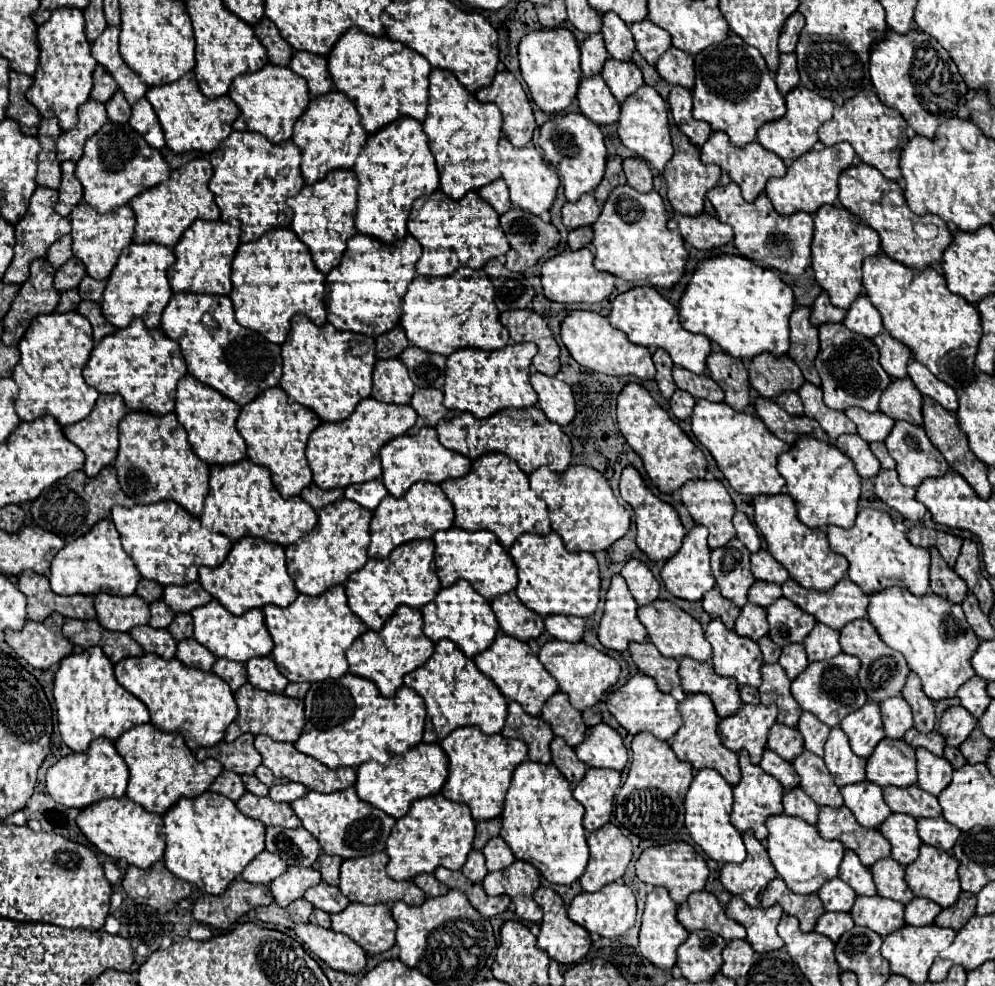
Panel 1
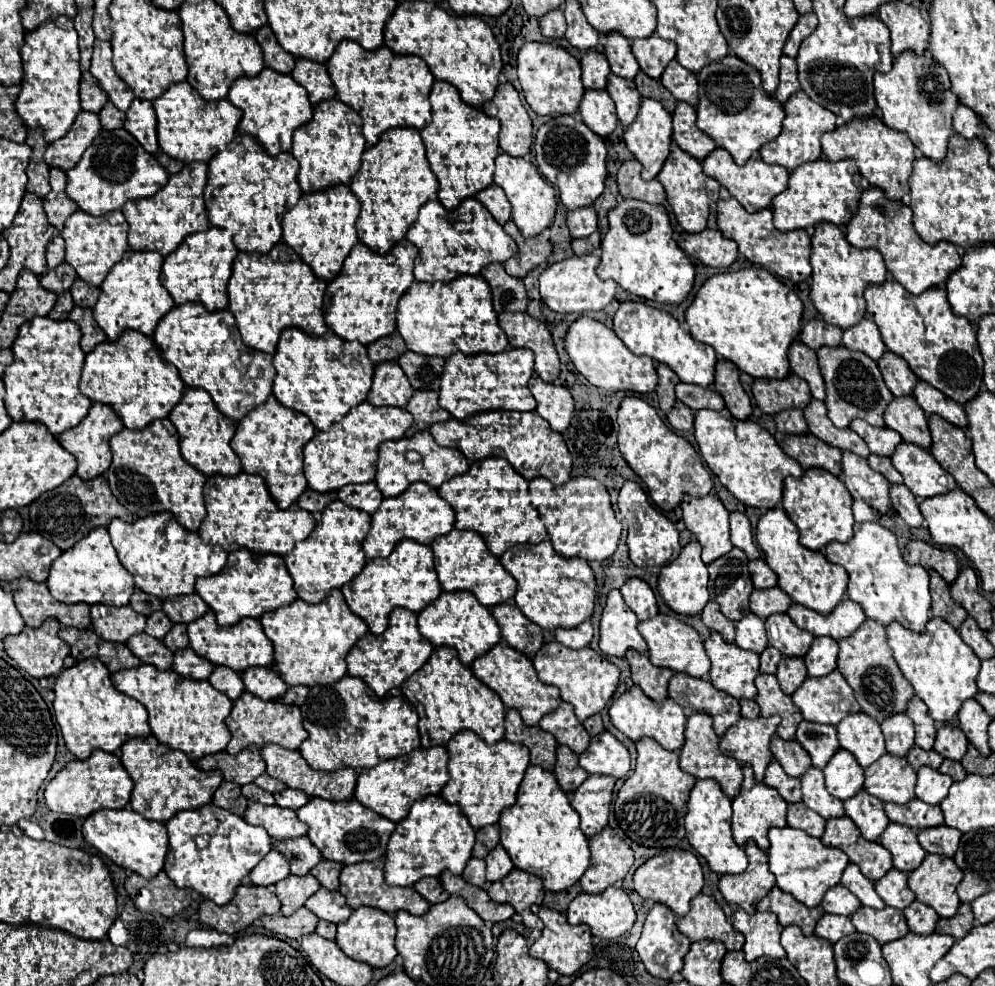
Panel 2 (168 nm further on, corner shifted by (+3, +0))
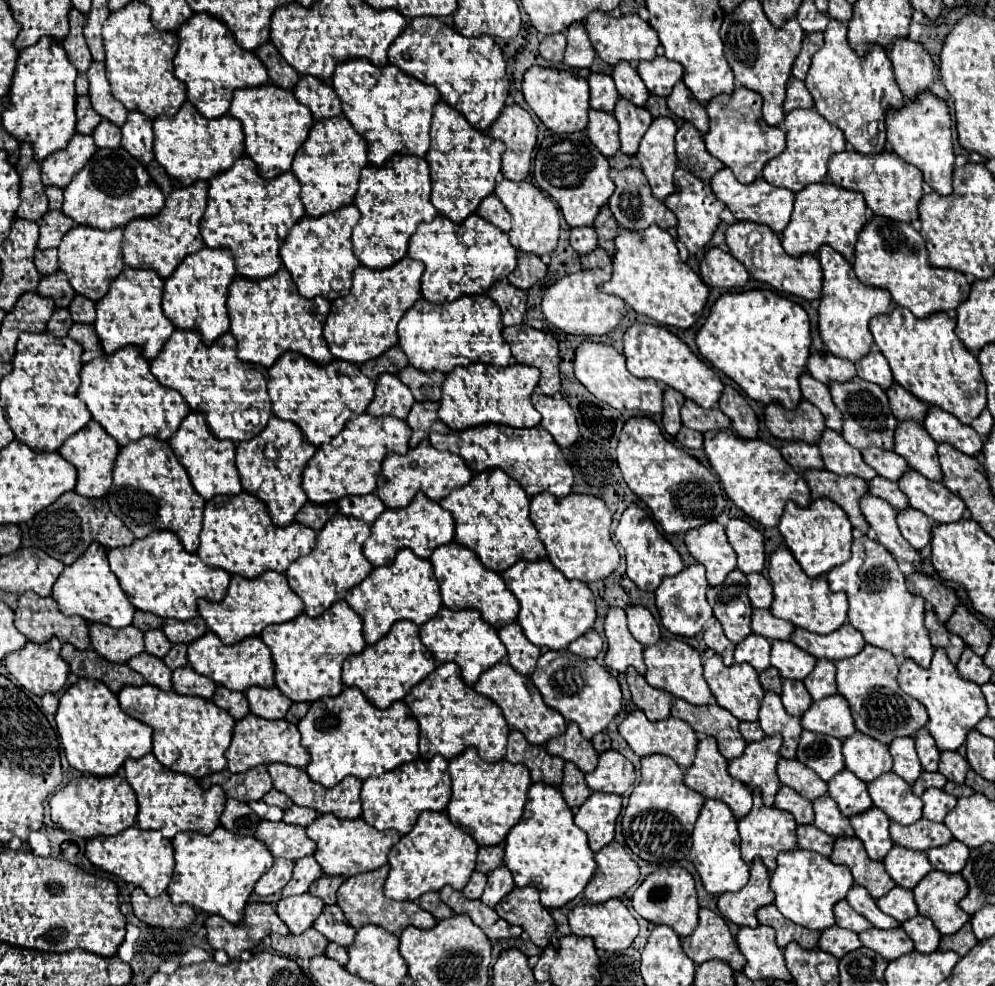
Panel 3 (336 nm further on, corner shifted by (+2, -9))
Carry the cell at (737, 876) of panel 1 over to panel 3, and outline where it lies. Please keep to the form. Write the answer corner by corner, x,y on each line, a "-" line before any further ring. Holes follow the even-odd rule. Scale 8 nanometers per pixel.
754,859
750,865
750,881
738,893
724,893
718,897
720,913
736,925
758,927
756,911
774,901
774,891
770,889
770,873
762,859

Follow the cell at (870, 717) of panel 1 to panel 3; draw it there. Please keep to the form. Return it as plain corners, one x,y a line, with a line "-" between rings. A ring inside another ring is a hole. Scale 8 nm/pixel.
858,731
844,741
842,753
846,759
846,769
850,769
864,783
874,781
892,769
888,747

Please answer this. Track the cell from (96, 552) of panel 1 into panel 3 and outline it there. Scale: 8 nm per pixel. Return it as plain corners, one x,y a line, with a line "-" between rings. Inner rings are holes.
90,545
90,549
86,549
78,561
74,561
74,565
64,567
52,587
52,597
64,615
80,615
90,623
106,623
116,629
130,625
136,611
122,591
116,575
110,571
106,549
102,549
102,545

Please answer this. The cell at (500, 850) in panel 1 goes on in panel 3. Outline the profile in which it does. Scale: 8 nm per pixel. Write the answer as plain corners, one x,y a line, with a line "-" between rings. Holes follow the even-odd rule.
500,865
498,869
488,873
488,885
486,885
486,889
484,889
480,899
488,907
496,907
496,903
500,899
504,899
512,889
514,889
514,879
512,879
510,869
506,865

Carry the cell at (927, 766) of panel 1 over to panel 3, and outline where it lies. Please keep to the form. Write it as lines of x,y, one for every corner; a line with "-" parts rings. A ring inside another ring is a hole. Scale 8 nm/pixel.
926,789
920,799
924,803
924,817
930,821
944,821
946,813
956,805
956,797
944,789

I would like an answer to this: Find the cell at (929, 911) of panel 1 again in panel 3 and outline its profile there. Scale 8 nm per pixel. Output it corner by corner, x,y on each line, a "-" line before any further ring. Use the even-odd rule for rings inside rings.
916,915
912,919
908,919
906,923
902,923
902,927
906,929
906,933
910,935
910,939
914,941
914,949
920,953
932,953
938,949
940,943
940,931
934,927
934,923
924,917
924,915

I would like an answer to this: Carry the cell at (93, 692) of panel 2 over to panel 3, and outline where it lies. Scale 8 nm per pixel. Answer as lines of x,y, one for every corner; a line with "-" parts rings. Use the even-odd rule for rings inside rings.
78,679
70,685
60,697
56,725
68,763
82,773
98,777
114,775
126,759
140,759
152,751
152,729
146,723
128,717
120,709
118,697
110,693
102,681

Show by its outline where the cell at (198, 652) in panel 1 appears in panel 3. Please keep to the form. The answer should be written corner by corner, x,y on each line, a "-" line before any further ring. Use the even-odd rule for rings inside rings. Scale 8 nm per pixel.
184,665
182,669
174,669
172,685
174,685
176,693
196,695
196,697
204,697
204,699
212,699
214,689
216,689
216,683
210,681
210,677
196,673
190,665

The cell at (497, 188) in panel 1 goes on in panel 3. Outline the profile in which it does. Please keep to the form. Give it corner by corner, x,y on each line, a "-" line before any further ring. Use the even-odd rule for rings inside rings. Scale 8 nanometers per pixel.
488,195
488,197
480,203
476,215
480,215
482,219
486,219
488,223
496,225
496,227
502,229
504,233
510,231
510,213
506,211
506,207
500,203
500,199
498,199
496,195

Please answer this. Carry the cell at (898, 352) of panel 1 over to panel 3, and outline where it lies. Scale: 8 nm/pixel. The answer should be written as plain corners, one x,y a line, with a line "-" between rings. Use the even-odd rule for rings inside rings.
894,383
886,393
888,393
888,399
890,399
892,413
898,421
904,421
904,419
914,419
914,421
920,421
920,423
924,421
928,405
920,403
910,391
902,389
902,385

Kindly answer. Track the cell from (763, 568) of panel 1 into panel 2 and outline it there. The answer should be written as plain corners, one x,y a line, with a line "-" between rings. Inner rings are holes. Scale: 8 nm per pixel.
761,558
749,562
749,574
751,574
751,580
753,580
755,588
773,588
773,586
777,586
775,572

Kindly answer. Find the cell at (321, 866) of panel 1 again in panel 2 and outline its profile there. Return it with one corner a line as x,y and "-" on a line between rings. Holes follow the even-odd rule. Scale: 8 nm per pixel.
321,860
311,874
319,880
319,884
327,890
339,890
339,874
341,874
343,864
341,862
329,862
329,860

